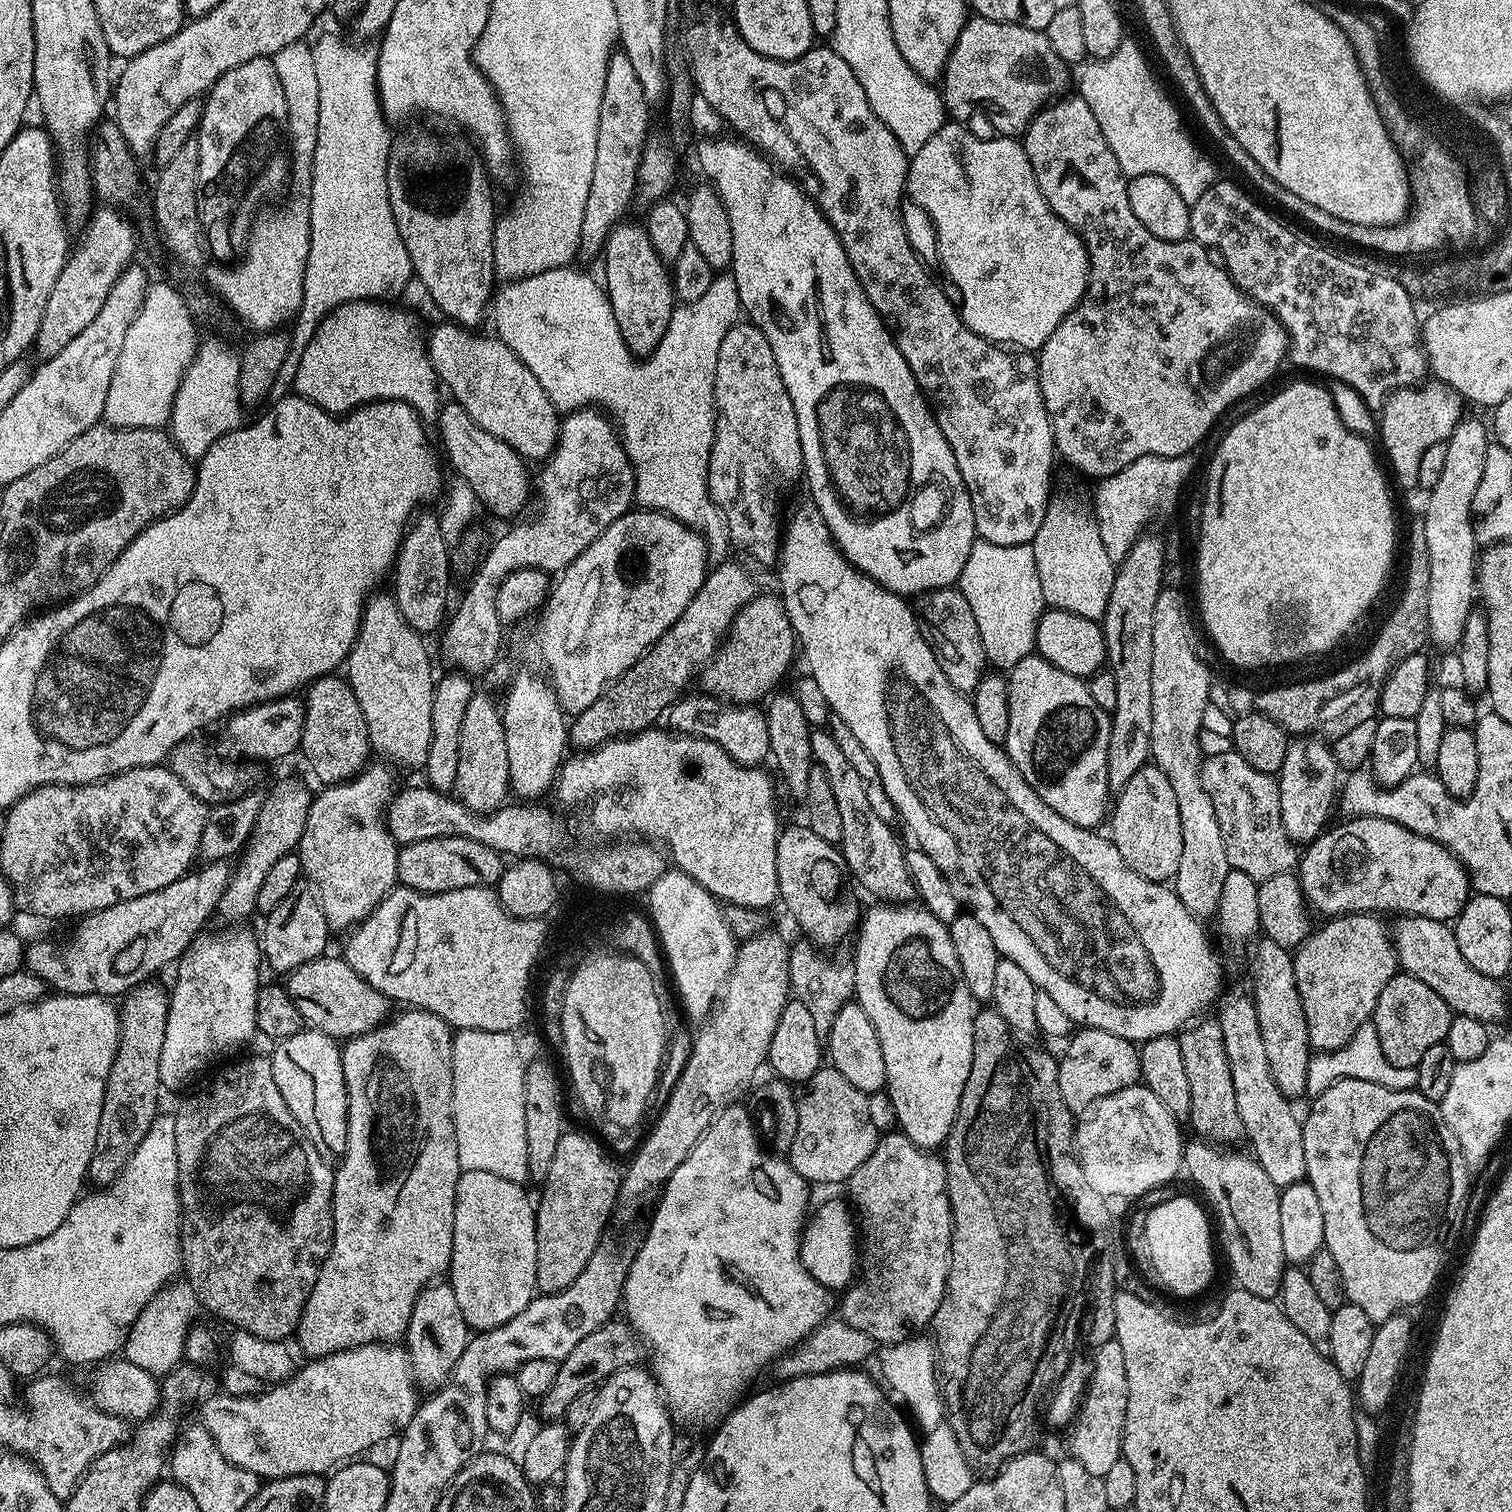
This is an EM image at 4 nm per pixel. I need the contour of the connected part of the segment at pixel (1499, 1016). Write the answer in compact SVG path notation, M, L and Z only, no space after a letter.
M1401 915L1399 919L1391 925L1392 944L1396 947L1396 963L1407 975L1418 978L1418 982L1426 982L1442 1002L1451 1008L1453 1013L1466 1018L1478 1018L1483 1024L1495 1026L1499 1020L1504 1020L1508 1016L1508 996L1504 993L1504 988L1499 979L1495 976L1481 974L1479 970L1474 970L1466 958L1462 958L1462 950L1458 950L1458 938L1455 931L1447 923L1435 921L1432 918Z

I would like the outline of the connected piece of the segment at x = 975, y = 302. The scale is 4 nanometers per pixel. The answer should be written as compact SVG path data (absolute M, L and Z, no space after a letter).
M946 122L938 130L938 134L934 134L934 138L930 138L926 146L922 146L922 150L911 153L906 196L932 219L932 224L936 227L936 252L940 255L940 264L944 267L945 274L952 279L952 284L956 287L955 295L958 297L958 307L964 325L974 330L974 334L991 340L994 344L1011 346L1013 349L1032 354L1046 342L1046 338L1050 338L1050 334L1054 334L1054 330L1058 330L1058 322L1062 322L1066 314L1073 312L1079 306L1081 298L1086 295L1090 271L1088 250L1084 247L1080 233L1070 230L1070 226L1066 226L1066 222L1062 222L1062 218L1058 218L1058 214L1050 210L1046 198L1042 198L1042 190L1038 190L1038 178L1034 178L1034 170L1030 166L1030 158L1026 158L1023 143L1019 139L1002 135L992 139L996 140L983 140L982 137L975 136L963 123Z

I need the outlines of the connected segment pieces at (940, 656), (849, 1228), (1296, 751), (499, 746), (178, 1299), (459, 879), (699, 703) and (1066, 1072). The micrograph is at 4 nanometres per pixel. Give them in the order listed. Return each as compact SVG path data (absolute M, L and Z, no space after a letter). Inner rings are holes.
M959 587L921 592L915 597L914 611L922 638L926 638L934 650L934 658L938 666L942 666L942 674L950 678L950 686L965 694L975 692L978 682L986 674L984 647L978 634L978 622L974 622L974 610L970 610L970 602L966 602Z
M828 1200L825 1204L818 1205L816 1213L814 1208L807 1217L800 1237L802 1266L806 1266L814 1282L829 1290L847 1289L858 1272L858 1224L849 1205L841 1200Z
M1305 735L1303 738L1296 738L1289 743L1286 750L1286 762L1282 762L1278 773L1278 783L1280 785L1280 805L1282 806L1282 826L1286 826L1286 834L1291 838L1293 844L1297 846L1307 846L1313 840L1318 839L1325 831L1329 823L1328 815L1338 800L1338 780L1336 775L1341 775L1342 769L1337 764L1333 749L1329 747L1323 739L1315 735Z
M477 691L466 706L462 721L462 742L458 742L458 778L455 795L477 814L496 812L510 796L510 761L506 759L506 734L501 709L487 696Z
M185 1280L173 1281L145 1306L142 1314L135 1320L124 1347L125 1359L136 1366L141 1366L141 1368L157 1378L168 1375L183 1359L186 1334L195 1321L195 1312L198 1312L198 1301L192 1285Z
M457 836L430 838L403 845L398 851L397 881L416 892L449 892L463 888L482 888L500 883L501 857L490 846ZM408 856L420 856L420 860L408 860Z
M699 694L700 696L688 695L681 695L680 699L666 713L667 727L671 731L686 736L697 736L703 740L714 742L718 746L722 746L722 750L726 750L730 754L730 758L734 758L739 764L744 764L748 768L763 765L765 763L763 760L767 761L769 759L770 734L766 730L764 712L759 707L725 702L711 694Z
M1080 1028L1067 1044L1064 1057L1058 1060L1058 1090L1062 1090L1062 1098L1073 1114L1083 1114L1097 1100L1141 1083L1140 1054L1133 1041L1106 1030Z

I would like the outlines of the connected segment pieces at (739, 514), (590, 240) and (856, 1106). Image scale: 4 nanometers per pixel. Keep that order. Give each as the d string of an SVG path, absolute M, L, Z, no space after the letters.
M737 322L732 329L722 338L722 346L718 346L718 366L716 367L716 437L708 463L708 493L712 495L712 501L720 508L724 521L728 523L728 538L733 549L736 548L745 556L743 559L749 565L757 564L760 568L768 568L777 563L780 555L780 542L782 539L782 516L776 513L776 484L792 484L796 479L801 479L804 470L804 455L802 454L802 442L798 434L798 418L794 414L794 406L790 402L790 394L782 382L782 374L778 370L778 362L774 362L774 350L770 350L770 342L751 322Z
M623 50L613 51L606 66L606 82L602 86L602 106L598 110L598 146L594 149L594 175L590 181L590 194L586 198L586 211L582 214L582 235L579 240L579 253L596 257L603 251L613 228L625 219L632 196L637 195L636 179L640 169L640 158L644 153L644 141L649 137L648 112L650 105L642 94L642 82L638 82L638 73L630 58Z
M822 1066L803 1085L802 1091L797 1095L798 1106L798 1134L794 1134L794 1146L786 1153L787 1159L798 1170L803 1180L809 1185L840 1184L843 1185L874 1154L878 1143L878 1131L870 1120L868 1107L869 1093L858 1090L847 1078L842 1078L838 1070L831 1066Z

